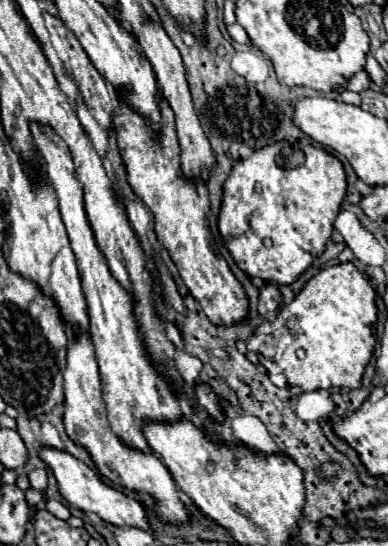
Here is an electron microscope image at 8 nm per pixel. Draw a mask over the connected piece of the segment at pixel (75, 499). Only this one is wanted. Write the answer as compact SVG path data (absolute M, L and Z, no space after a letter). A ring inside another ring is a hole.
M44 446L44 448L40 448L40 458L52 468L56 482L58 482L58 490L70 506L78 506L84 512L94 512L104 522L112 522L116 526L134 526L134 528L142 528L142 530L148 528L146 512L144 512L144 506L140 502L136 502L130 496L100 482L100 478L84 462L76 460L72 454Z

